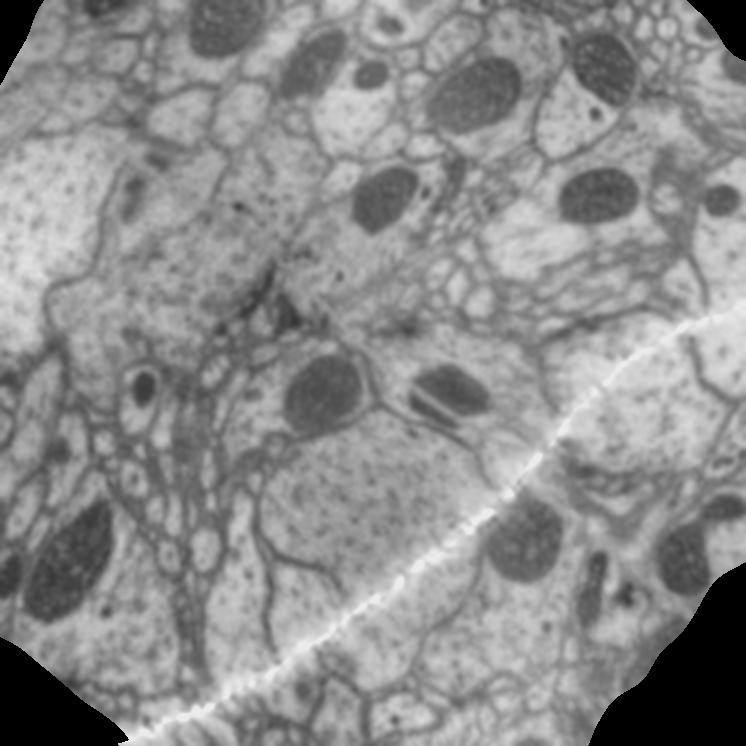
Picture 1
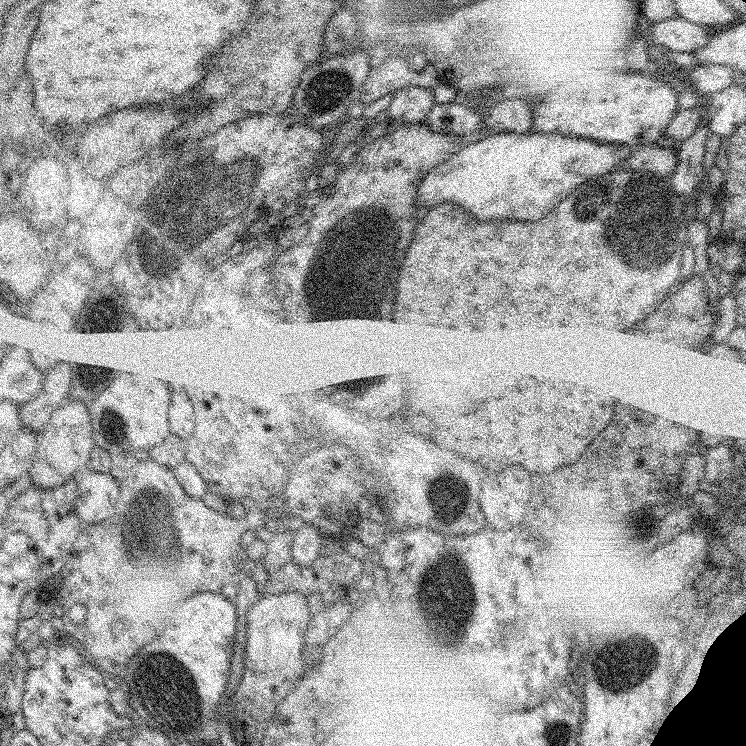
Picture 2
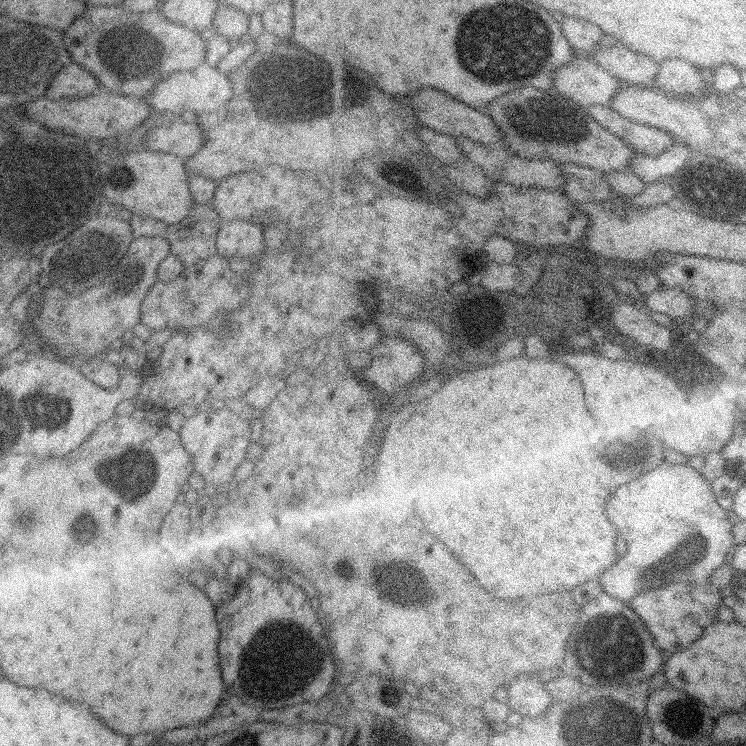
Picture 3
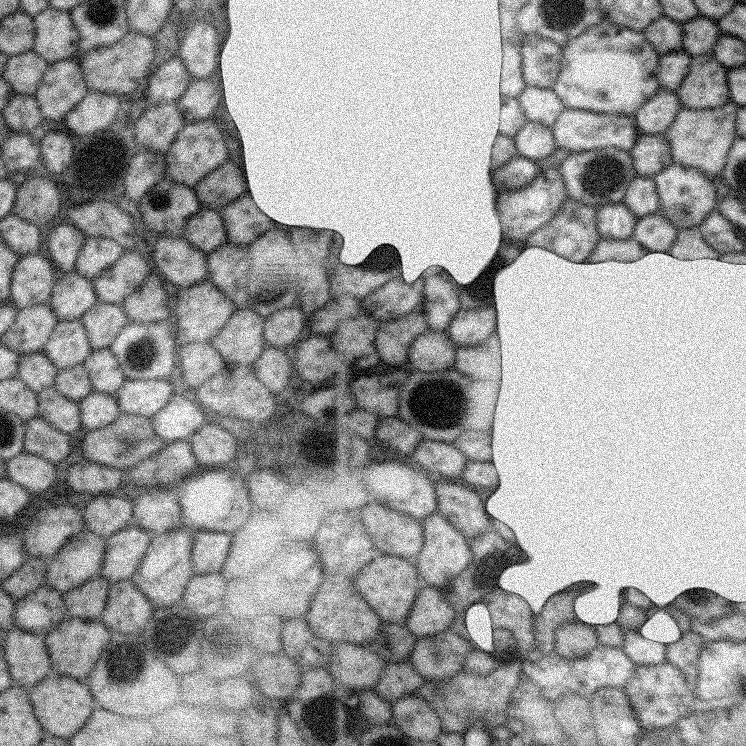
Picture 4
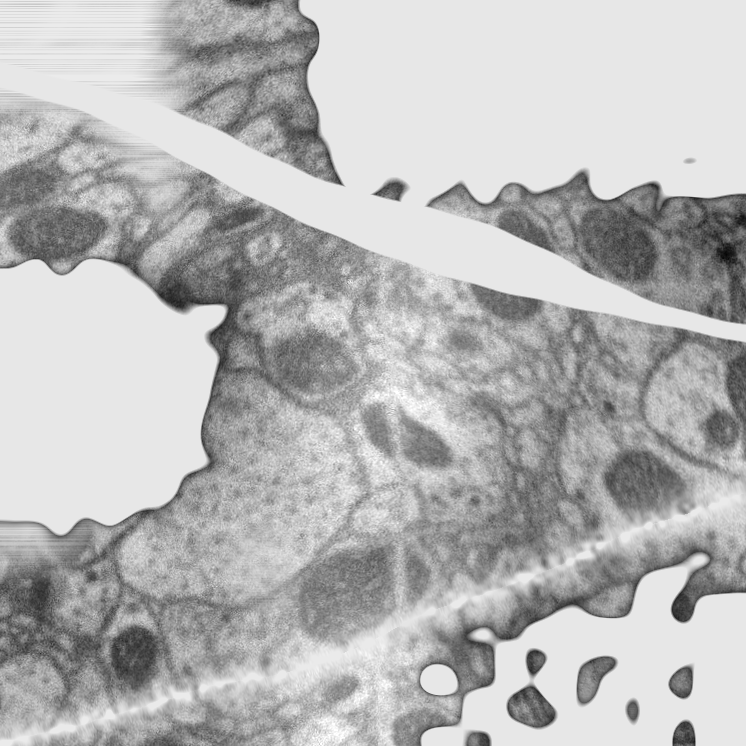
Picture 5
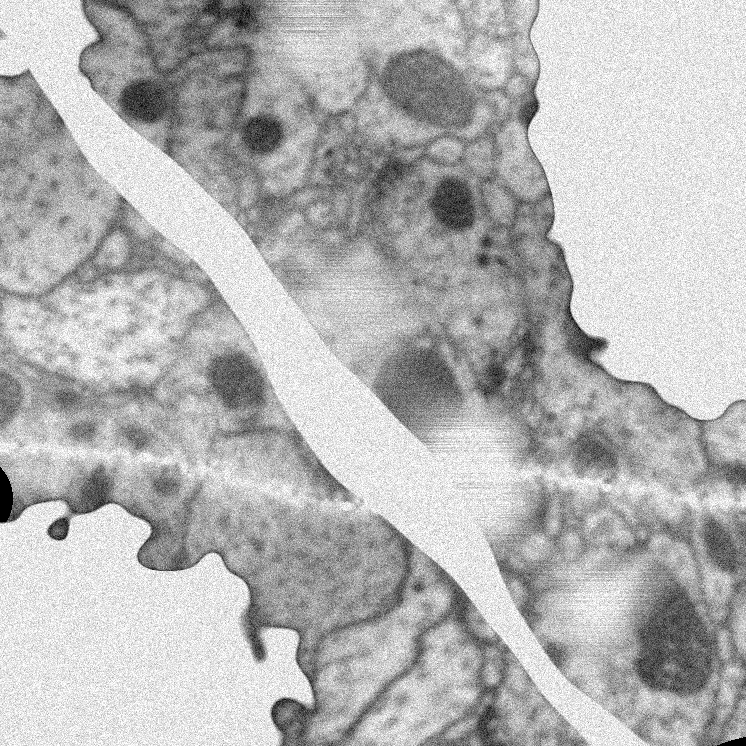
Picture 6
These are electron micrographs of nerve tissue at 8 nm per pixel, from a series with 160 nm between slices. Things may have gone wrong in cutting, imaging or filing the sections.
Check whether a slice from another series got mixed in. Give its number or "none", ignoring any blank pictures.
4

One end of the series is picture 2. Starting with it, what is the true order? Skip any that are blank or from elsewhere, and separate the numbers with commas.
2, 6, 1, 5, 3

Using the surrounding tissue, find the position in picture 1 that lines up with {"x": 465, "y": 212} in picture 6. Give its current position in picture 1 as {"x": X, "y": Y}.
{"x": 362, "y": 206}

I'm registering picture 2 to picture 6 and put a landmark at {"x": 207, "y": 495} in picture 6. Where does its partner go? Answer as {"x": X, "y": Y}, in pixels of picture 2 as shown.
{"x": 553, "y": 451}

